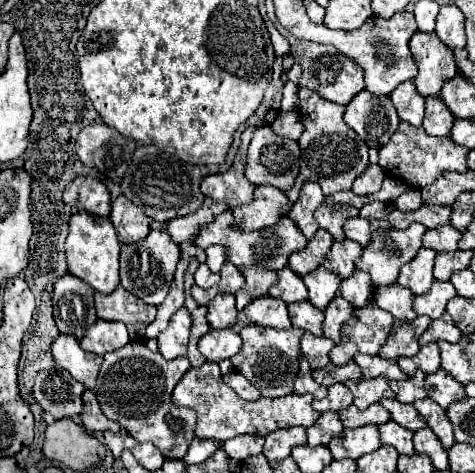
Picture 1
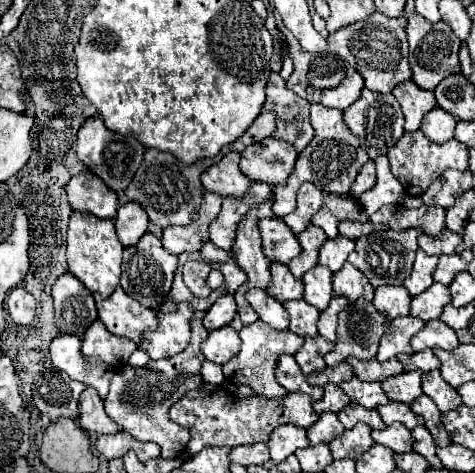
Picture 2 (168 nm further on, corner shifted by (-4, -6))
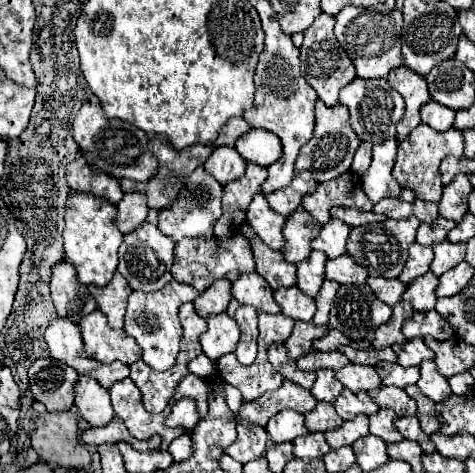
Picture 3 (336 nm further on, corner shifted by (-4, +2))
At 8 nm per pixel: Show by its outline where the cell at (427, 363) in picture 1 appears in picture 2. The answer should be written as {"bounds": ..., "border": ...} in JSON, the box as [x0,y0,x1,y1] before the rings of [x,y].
{"bounds":[398,350,440,372],"border":[[[422,350],[422,352],[416,352],[412,356],[398,356],[398,360],[404,364],[406,372],[412,372],[412,370],[430,372],[430,370],[440,368],[440,360],[434,356],[432,350]]]}

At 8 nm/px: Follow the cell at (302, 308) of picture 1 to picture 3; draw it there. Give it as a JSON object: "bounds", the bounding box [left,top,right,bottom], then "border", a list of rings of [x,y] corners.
{"bounds":[274,286,316,322],"border":[[[296,286],[274,290],[274,300],[282,308],[280,312],[286,314],[286,316],[290,316],[292,320],[304,320],[304,322],[308,322],[314,316],[314,308],[316,308],[314,306],[314,298],[306,296]]]}

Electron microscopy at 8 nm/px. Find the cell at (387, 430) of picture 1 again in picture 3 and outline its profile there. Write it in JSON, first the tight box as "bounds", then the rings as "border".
{"bounds":[370,408,404,444],"border":[[[380,408],[376,414],[370,416],[370,432],[388,444],[400,442],[404,440],[404,436],[400,436],[400,432],[396,430],[394,420],[396,420],[396,414],[390,408]]]}

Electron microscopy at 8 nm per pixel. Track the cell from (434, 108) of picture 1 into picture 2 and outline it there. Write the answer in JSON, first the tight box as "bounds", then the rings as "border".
{"bounds":[420,108,456,144],"border":[[[442,108],[430,110],[424,116],[422,126],[420,126],[420,130],[426,134],[426,138],[436,144],[444,144],[446,140],[454,138],[454,128],[456,128],[456,120]]]}

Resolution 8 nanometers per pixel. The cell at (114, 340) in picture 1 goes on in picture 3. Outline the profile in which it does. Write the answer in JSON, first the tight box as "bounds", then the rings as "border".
{"bounds":[80,310,142,364],"border":[[[94,310],[90,316],[80,320],[80,330],[84,338],[86,356],[104,364],[120,360],[124,364],[134,364],[142,358],[140,346],[136,340],[126,336],[122,330],[108,326],[106,316],[100,310]]]}

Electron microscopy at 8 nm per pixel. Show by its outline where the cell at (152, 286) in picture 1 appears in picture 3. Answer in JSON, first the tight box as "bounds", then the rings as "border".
{"bounds":[118,222,174,292],"border":[[[144,222],[142,226],[138,226],[136,230],[132,230],[124,236],[124,242],[120,246],[118,272],[128,278],[132,290],[156,292],[172,280],[172,274],[170,274],[172,258],[174,258],[172,252],[174,252],[174,242],[168,236],[164,236],[154,224]]]}

